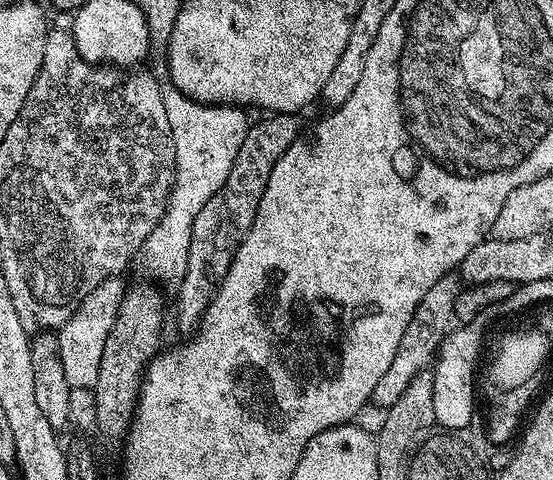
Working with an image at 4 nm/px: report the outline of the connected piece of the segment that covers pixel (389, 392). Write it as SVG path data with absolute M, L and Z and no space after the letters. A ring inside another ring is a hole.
M449 275L438 279L438 283L434 283L434 287L430 287L430 291L426 291L426 295L422 295L422 303L418 303L418 311L414 311L414 319L410 319L410 323L406 323L406 332L402 334L402 343L398 343L398 355L394 355L394 360L390 362L390 368L386 371L386 375L382 375L378 387L374 387L372 392L372 401L380 404L381 410L386 411L394 403L398 403L402 391L406 391L406 387L410 387L410 379L414 379L414 375L418 375L433 364L436 351L440 348L441 341L444 340L453 324L452 312L459 290L457 278Z

